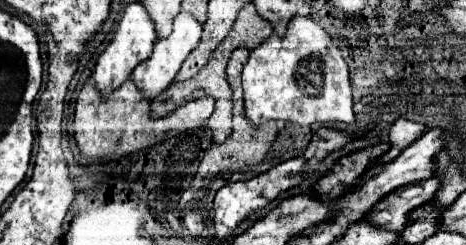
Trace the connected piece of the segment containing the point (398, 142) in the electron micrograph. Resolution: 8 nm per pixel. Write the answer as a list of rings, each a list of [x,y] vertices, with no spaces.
[[[399,118],[391,132],[389,132],[389,152],[385,152],[383,162],[391,162],[395,160],[409,144],[413,144],[421,134],[425,132],[425,124],[419,124],[419,122],[411,122],[411,120],[405,120],[405,118]]]

